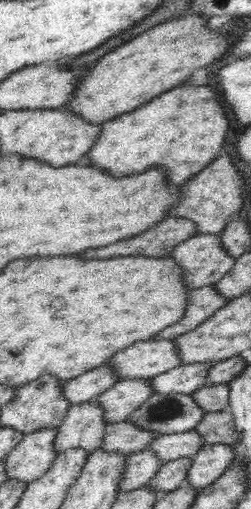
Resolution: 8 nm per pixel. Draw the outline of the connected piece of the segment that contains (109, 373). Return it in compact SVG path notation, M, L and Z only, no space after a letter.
M103 364L101 367L86 371L74 379L64 380L62 394L73 404L90 402L96 395L114 387L120 381L117 371L112 365Z

